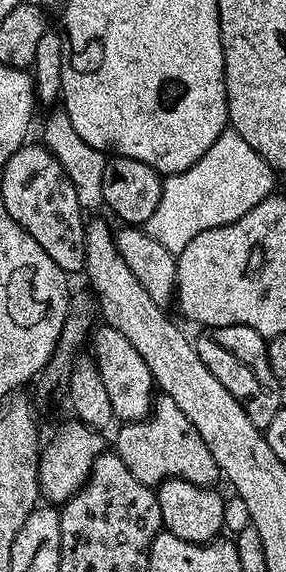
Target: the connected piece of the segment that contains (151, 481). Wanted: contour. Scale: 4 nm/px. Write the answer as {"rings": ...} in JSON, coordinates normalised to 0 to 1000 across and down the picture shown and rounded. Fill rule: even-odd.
{"rings":[[[552,689],[538,696],[510,731],[423,743],[402,792],[458,820],[458,829],[517,851],[545,853],[573,837],[636,837],[699,851],[745,851],[766,837],[759,808],[738,785],[724,785],[724,771],[696,764],[696,750],[654,736],[640,715],[580,691]]]}

